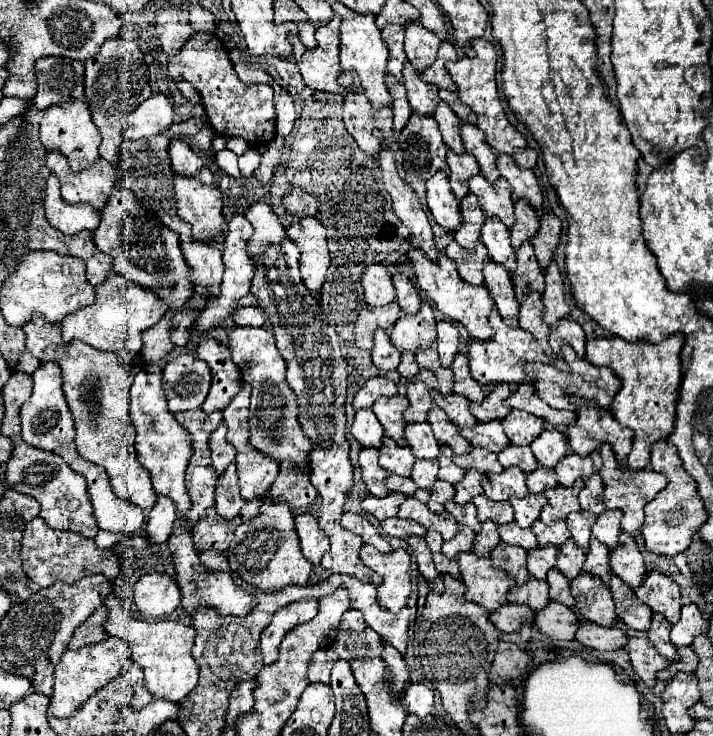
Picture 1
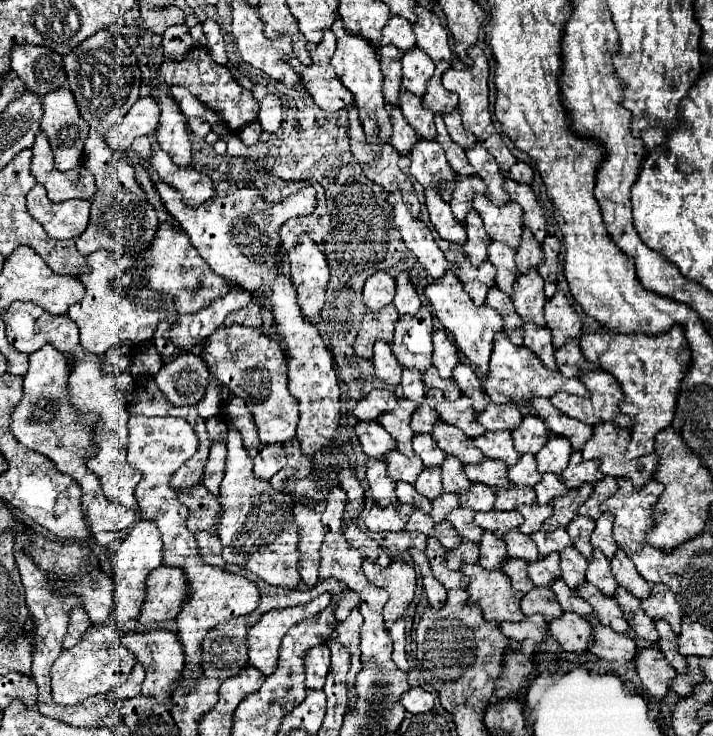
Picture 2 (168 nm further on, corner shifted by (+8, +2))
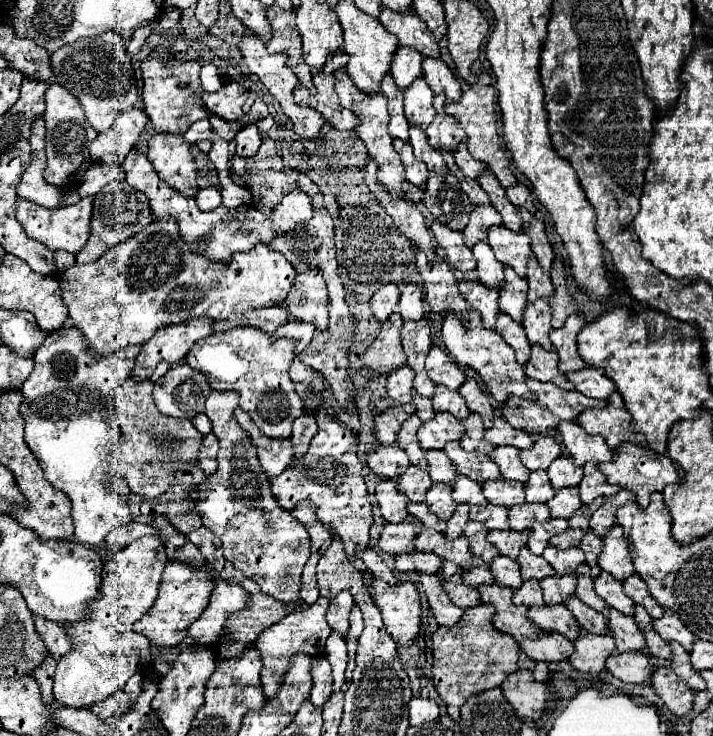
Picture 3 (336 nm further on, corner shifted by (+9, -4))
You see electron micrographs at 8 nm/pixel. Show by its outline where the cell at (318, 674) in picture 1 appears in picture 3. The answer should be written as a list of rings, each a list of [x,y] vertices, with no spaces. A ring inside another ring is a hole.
[[[315,657],[313,659],[313,689],[311,689],[311,703],[315,707],[323,707],[325,701],[331,697],[333,677],[331,677],[331,667],[325,657]]]

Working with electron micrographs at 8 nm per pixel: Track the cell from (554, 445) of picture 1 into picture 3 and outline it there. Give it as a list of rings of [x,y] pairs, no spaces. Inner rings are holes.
[[[561,457],[551,463],[551,467],[547,469],[547,475],[549,475],[549,481],[555,489],[577,487],[583,479],[583,469],[575,467],[571,457]]]

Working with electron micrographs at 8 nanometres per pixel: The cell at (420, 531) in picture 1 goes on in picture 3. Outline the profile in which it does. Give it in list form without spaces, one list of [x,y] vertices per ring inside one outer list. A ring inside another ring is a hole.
[[[415,551],[415,555],[399,555],[395,559],[397,571],[415,571],[415,573],[437,573],[441,569],[441,557],[433,553],[421,553]]]

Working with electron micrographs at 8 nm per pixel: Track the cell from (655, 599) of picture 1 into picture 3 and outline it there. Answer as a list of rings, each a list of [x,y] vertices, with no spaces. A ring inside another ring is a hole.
[[[665,611],[661,619],[653,621],[653,629],[665,641],[677,641],[677,643],[681,643],[689,653],[691,653],[693,643],[697,639],[693,633],[691,633],[691,639],[689,639],[689,629],[681,623],[681,619],[677,619],[677,615],[673,615],[673,611]]]

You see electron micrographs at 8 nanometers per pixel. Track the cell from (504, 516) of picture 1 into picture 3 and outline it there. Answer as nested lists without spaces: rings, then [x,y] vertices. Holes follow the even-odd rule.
[[[505,529],[505,531],[489,531],[487,535],[487,541],[491,545],[495,545],[501,555],[505,557],[511,557],[511,559],[517,559],[519,557],[519,551],[523,547],[527,547],[527,541],[529,541],[529,531],[513,531],[513,529]]]

